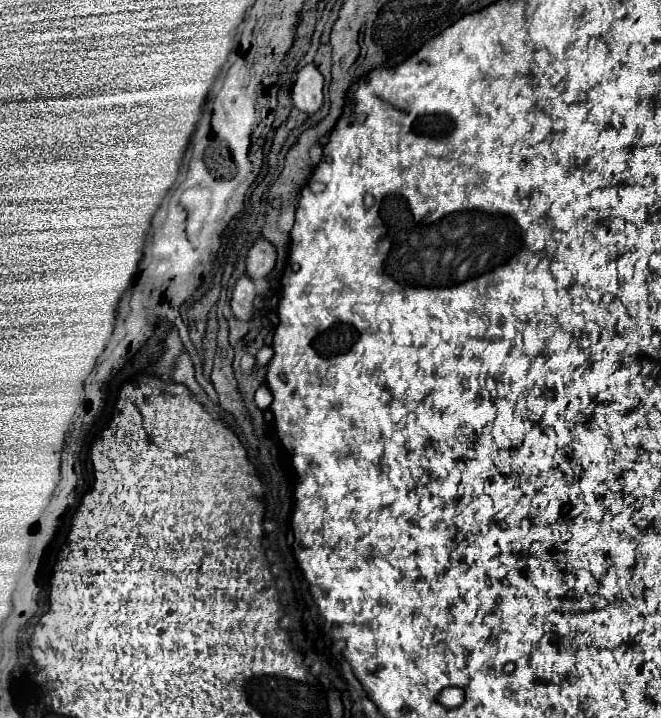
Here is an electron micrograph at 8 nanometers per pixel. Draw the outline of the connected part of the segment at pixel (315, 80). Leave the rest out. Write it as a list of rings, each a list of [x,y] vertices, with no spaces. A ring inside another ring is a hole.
[[[315,63],[305,65],[297,73],[293,85],[293,103],[305,113],[315,113],[323,105],[323,75]]]

